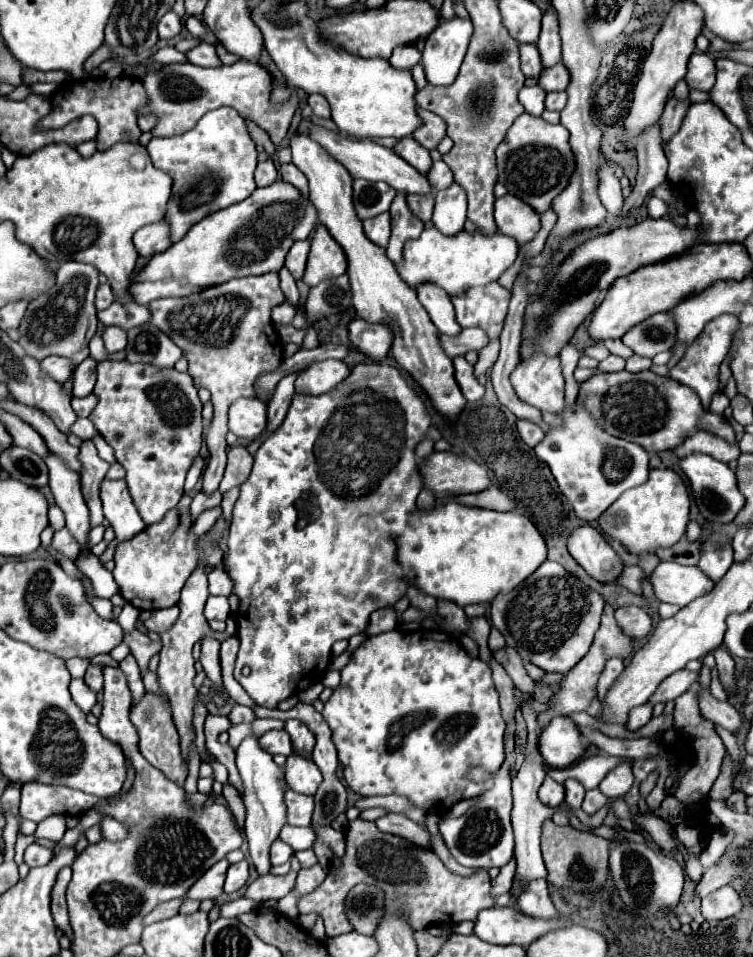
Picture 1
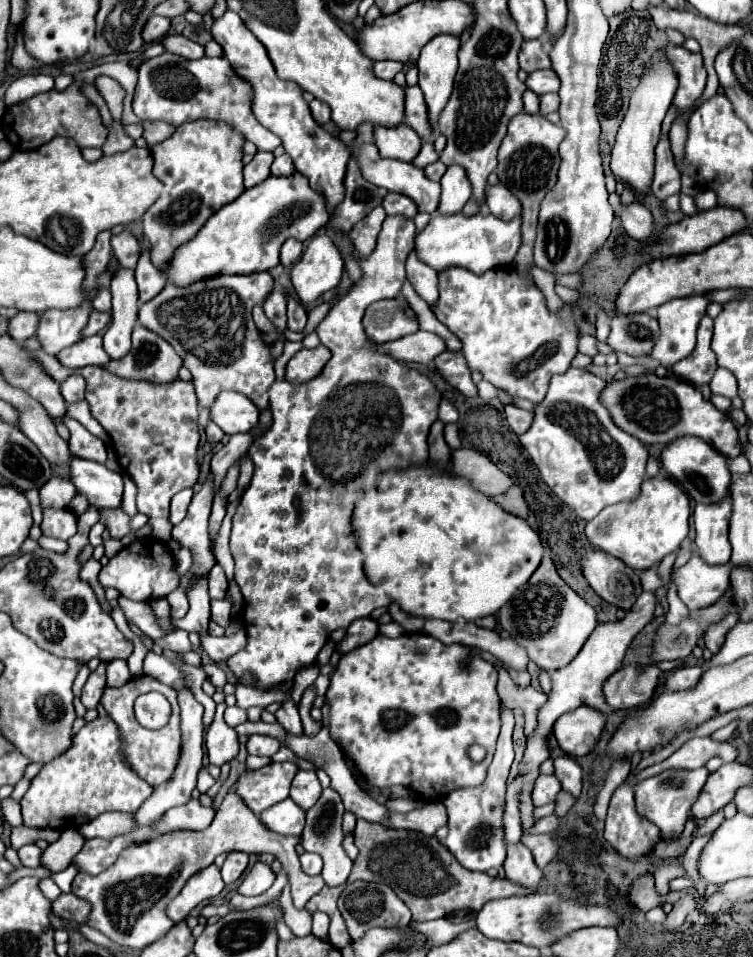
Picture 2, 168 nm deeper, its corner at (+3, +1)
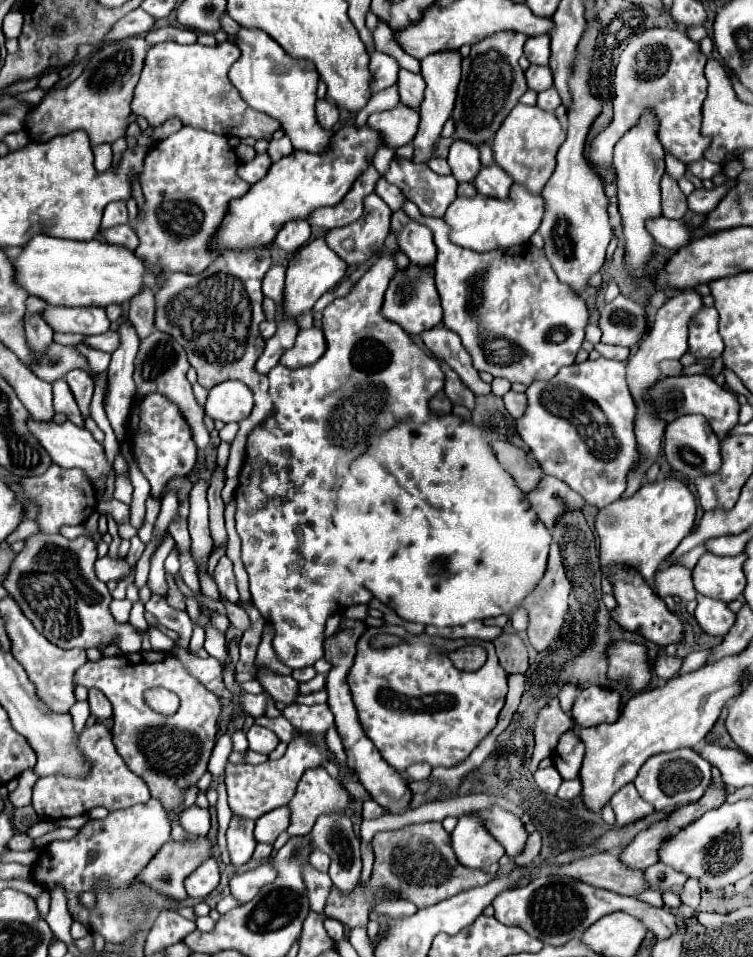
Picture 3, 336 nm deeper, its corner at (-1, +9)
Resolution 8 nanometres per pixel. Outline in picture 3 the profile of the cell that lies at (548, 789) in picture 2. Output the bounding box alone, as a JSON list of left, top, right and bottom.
[535,766,563,794]

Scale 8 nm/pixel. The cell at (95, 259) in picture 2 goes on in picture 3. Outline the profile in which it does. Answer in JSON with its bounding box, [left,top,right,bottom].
[101,202,129,228]

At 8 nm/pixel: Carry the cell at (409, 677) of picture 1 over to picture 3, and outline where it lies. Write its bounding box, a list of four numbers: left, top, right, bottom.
[347,626,507,772]

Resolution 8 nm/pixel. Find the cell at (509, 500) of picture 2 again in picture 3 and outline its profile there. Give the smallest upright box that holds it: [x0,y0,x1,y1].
[527,476,585,528]

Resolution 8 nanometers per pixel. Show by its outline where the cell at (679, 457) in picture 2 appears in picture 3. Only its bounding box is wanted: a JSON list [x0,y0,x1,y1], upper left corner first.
[663,416,721,478]

